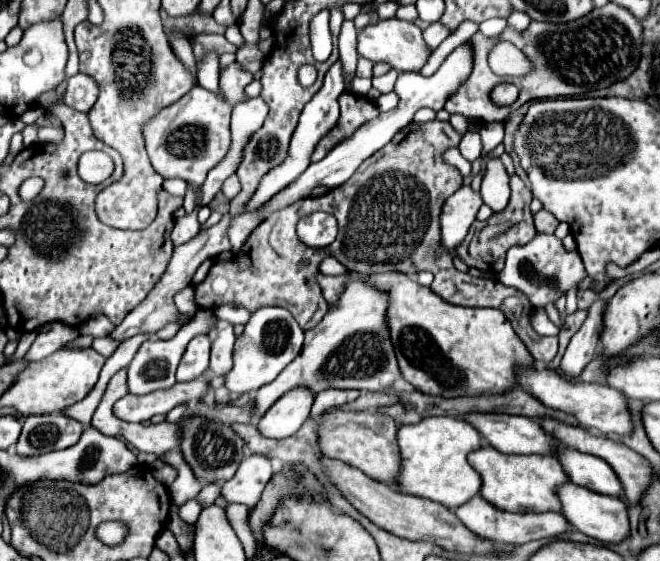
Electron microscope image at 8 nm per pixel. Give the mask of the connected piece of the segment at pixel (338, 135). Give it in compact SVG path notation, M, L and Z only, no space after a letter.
M344 91L338 98L340 117L336 126L320 142L312 154L312 162L322 160L330 148L335 147L344 138L350 137L362 124L376 118L380 112L374 102L362 99L364 96Z

